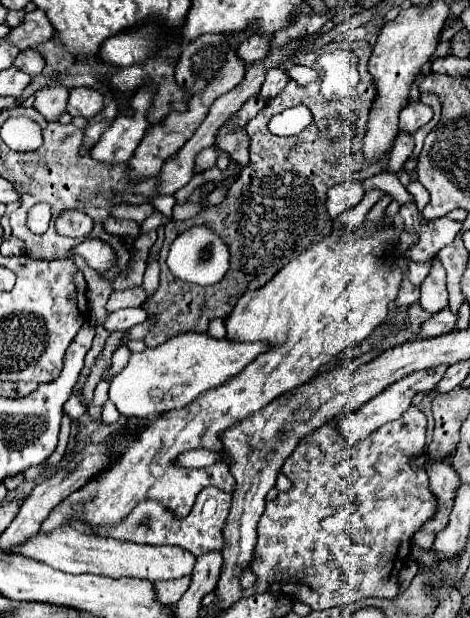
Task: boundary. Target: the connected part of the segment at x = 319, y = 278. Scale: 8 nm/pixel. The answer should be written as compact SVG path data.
M389 218L381 222L365 220L359 228L333 228L329 236L283 266L267 286L239 298L235 310L225 320L227 338L241 342L265 340L271 348L223 386L203 392L191 406L171 410L155 420L145 420L145 430L141 430L139 438L129 442L131 446L127 446L127 452L117 464L53 508L41 530L51 532L67 524L71 516L89 522L93 528L99 524L117 524L141 500L157 500L177 516L187 516L195 496L205 486L215 486L233 494L235 480L227 462L219 460L209 468L187 470L177 468L173 464L175 458L195 448L223 450L219 434L229 426L259 412L275 398L303 386L323 364L329 364L347 348L359 346L383 324L403 280L401 260L419 238L411 234L411 240L403 242L403 232L405 230L399 230Z

